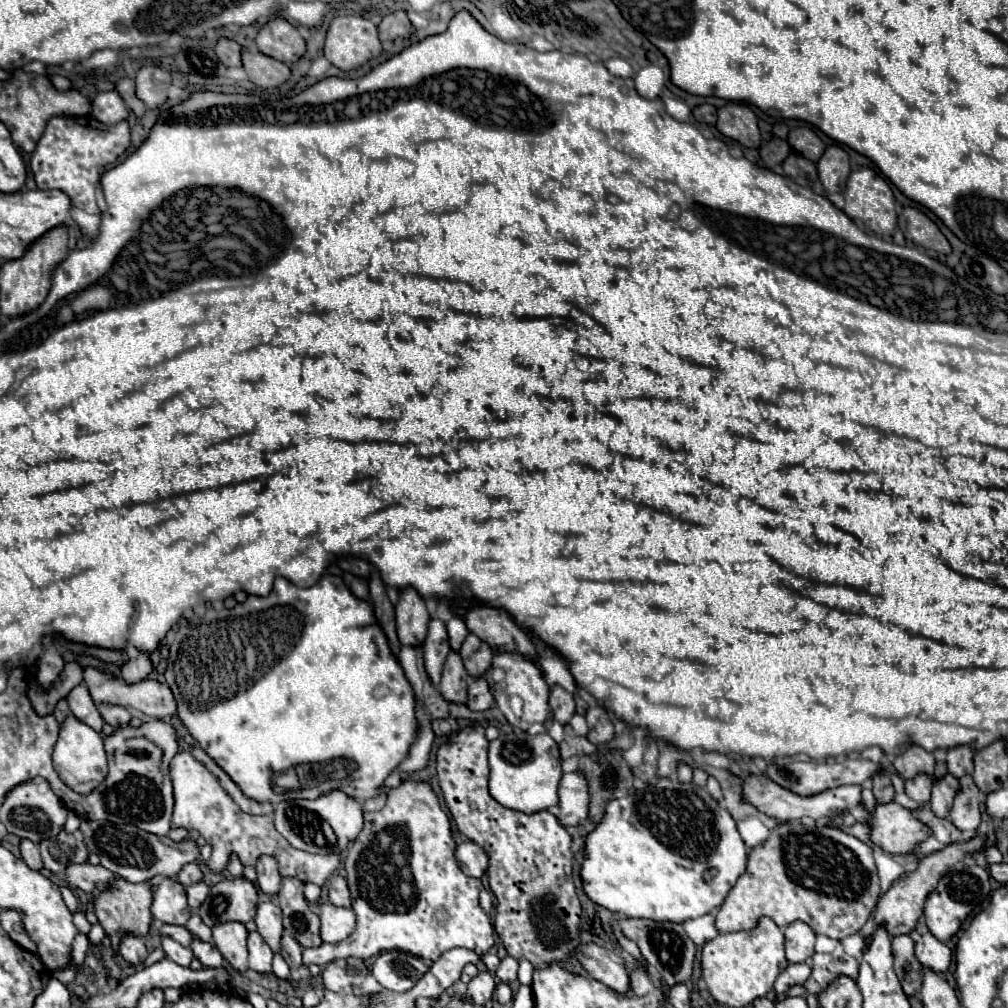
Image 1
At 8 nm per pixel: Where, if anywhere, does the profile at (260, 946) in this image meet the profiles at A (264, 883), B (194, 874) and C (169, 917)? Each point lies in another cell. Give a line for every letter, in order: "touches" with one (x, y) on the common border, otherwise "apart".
A: apart
B: apart
C: apart

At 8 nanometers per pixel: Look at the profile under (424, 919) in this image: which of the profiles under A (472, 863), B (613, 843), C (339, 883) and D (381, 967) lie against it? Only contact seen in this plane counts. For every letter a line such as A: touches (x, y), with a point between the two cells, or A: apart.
A: touches (460, 867)
B: apart
C: touches (348, 890)
D: touches (404, 952)

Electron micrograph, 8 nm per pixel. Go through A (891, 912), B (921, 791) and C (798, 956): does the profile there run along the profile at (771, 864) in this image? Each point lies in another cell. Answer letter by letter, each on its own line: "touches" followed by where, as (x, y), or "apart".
A: touches (875, 906)
B: apart
C: touches (802, 922)

